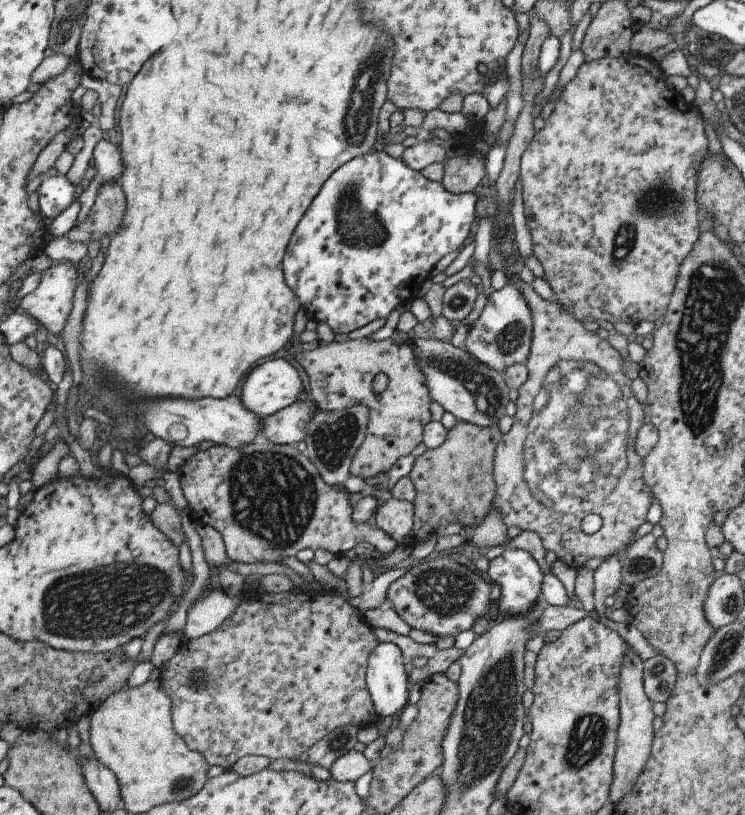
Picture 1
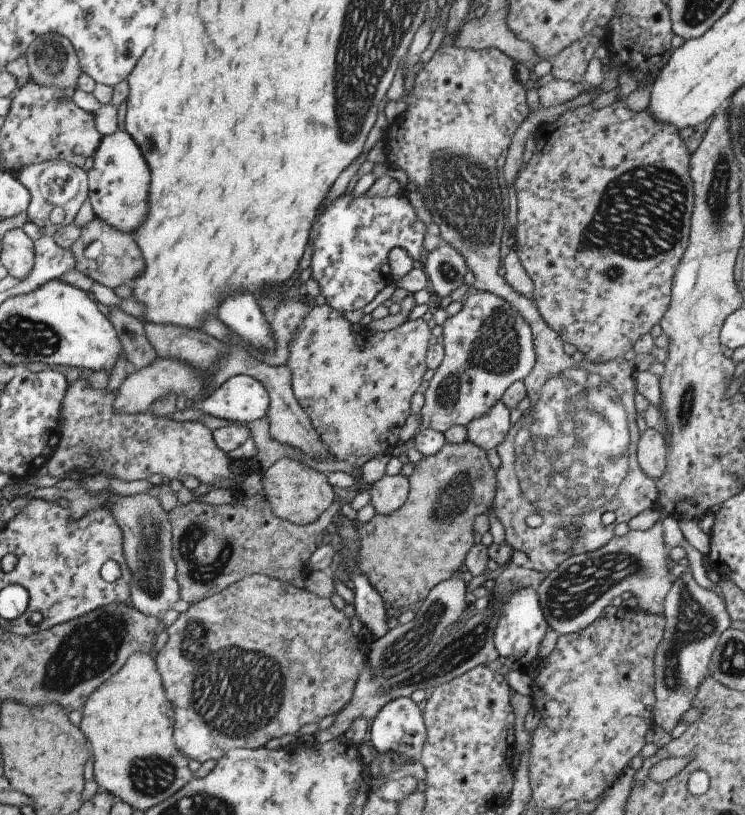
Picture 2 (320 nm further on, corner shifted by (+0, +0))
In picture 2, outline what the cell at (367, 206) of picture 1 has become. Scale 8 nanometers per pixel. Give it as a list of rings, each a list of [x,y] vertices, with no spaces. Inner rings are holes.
[[[406,191],[387,198],[365,198],[362,194],[358,198],[351,198],[349,194],[343,193],[337,197],[329,206],[317,210],[319,216],[314,215],[314,220],[310,226],[309,245],[313,245],[313,253],[310,258],[311,275],[317,282],[321,296],[325,302],[337,312],[347,312],[347,310],[361,310],[369,304],[383,287],[392,281],[388,272],[387,254],[391,248],[404,248],[412,258],[415,265],[418,265],[420,254],[425,250],[421,247],[421,242],[425,232],[433,232],[433,228],[427,228],[412,210],[406,199]]]

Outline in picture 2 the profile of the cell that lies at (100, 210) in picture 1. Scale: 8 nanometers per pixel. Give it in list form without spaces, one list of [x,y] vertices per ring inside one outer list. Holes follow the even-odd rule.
[[[94,216],[91,222],[80,228],[80,235],[77,240],[69,247],[75,259],[75,270],[88,276],[92,281],[98,282],[101,286],[114,289],[127,281],[134,281],[145,268],[139,246],[131,235],[126,235],[105,224],[101,219]],[[99,242],[99,252],[95,258],[87,258],[83,250],[91,244]]]

